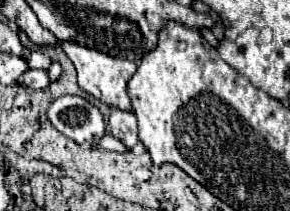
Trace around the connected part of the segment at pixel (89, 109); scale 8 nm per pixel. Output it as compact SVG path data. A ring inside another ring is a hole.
M65 95L51 103L49 121L75 143L97 145L103 135L107 135L107 125L103 121L97 105L85 97Z

